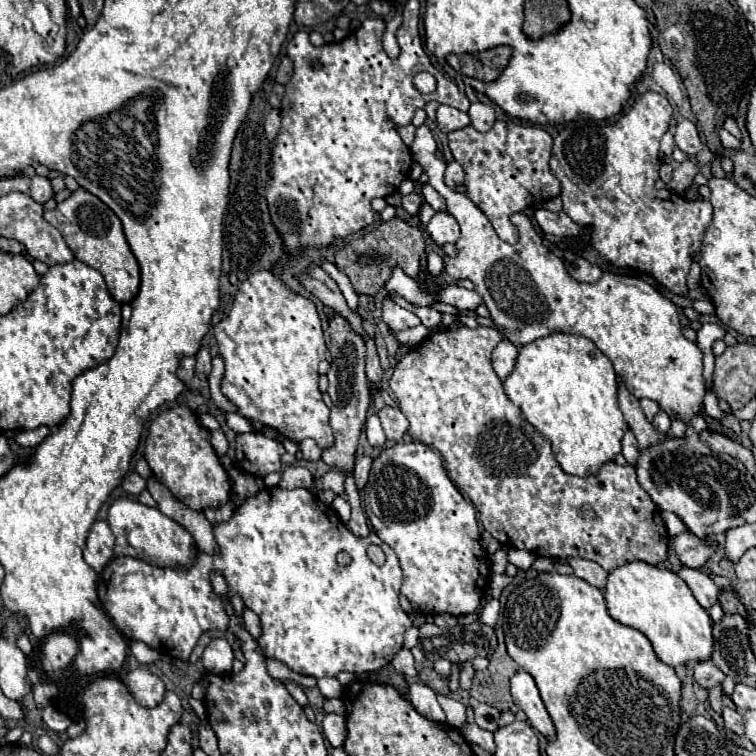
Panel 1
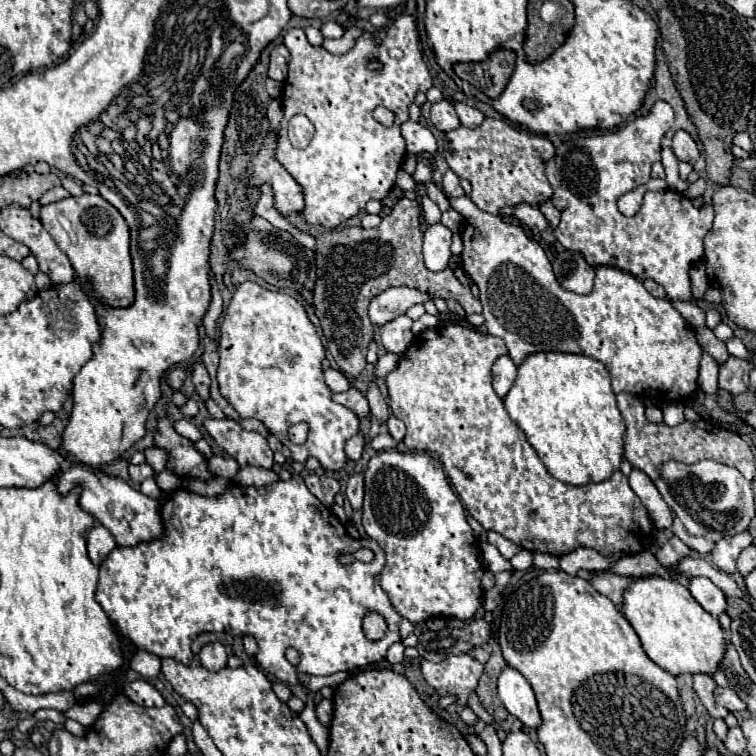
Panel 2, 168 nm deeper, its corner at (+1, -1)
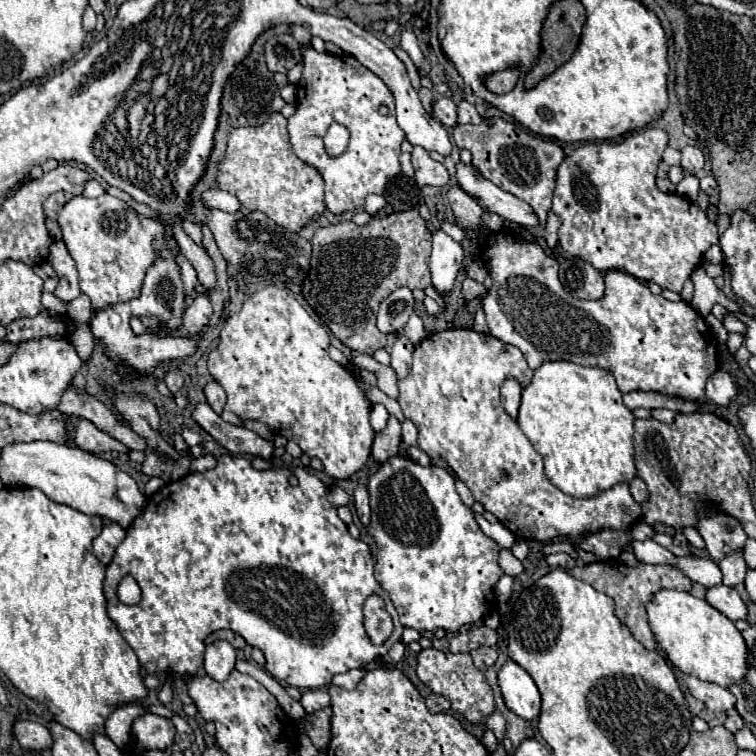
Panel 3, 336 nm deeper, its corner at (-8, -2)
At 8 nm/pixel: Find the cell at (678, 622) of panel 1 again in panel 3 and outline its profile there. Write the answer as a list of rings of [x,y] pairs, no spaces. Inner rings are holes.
[[[663,589],[653,595],[647,613],[657,643],[667,653],[669,661],[683,673],[719,683],[721,687],[739,685],[747,675],[747,645],[741,631],[707,601],[685,591]]]

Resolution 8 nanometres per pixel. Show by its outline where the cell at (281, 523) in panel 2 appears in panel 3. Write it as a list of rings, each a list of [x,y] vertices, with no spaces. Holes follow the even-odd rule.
[[[227,453],[227,455],[221,455],[217,459],[215,469],[209,469],[209,471],[203,471],[203,473],[189,473],[179,481],[163,485],[153,497],[149,497],[143,513],[137,515],[137,519],[131,523],[123,543],[117,547],[115,557],[109,563],[107,577],[105,577],[105,597],[107,597],[109,617],[119,627],[119,633],[129,643],[129,647],[135,651],[141,667],[147,669],[149,673],[179,673],[179,675],[191,673],[191,675],[195,675],[203,665],[205,637],[213,631],[219,631],[219,629],[231,629],[231,631],[239,633],[251,647],[257,647],[257,649],[263,651],[263,655],[267,659],[265,667],[279,683],[287,683],[287,685],[293,685],[297,689],[321,689],[321,687],[329,685],[335,675],[345,673],[349,669],[365,667],[365,665],[377,661],[379,657],[383,657],[389,651],[389,647],[393,643],[401,641],[403,625],[399,623],[397,611],[395,611],[389,595],[379,587],[379,583],[373,575],[373,565],[375,565],[375,559],[371,557],[369,545],[359,541],[359,539],[353,539],[349,535],[347,525],[337,517],[337,507],[333,507],[327,501],[327,485],[315,473],[311,473],[303,467],[295,467],[295,469],[273,467],[273,469],[267,469],[267,471],[259,471],[251,465],[251,459]],[[291,475],[297,477],[295,487],[289,483]],[[125,575],[133,575],[135,581],[141,587],[141,601],[137,605],[125,605],[117,599],[117,585]],[[373,593],[383,599],[385,609],[393,619],[391,637],[381,645],[373,645],[365,627],[363,627],[363,603]]]

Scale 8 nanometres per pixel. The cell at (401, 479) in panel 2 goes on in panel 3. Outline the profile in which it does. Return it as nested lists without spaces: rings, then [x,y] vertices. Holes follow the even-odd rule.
[[[393,457],[369,479],[371,497],[369,533],[377,545],[375,579],[389,593],[403,627],[417,631],[457,631],[463,625],[481,621],[495,607],[495,585],[503,575],[497,563],[499,545],[487,537],[475,521],[471,509],[463,505],[455,491],[455,481],[445,467],[423,467],[405,457]]]

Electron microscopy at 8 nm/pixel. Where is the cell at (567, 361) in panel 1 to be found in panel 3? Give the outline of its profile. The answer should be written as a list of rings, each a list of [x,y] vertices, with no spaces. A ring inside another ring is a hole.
[[[567,361],[543,363],[533,381],[523,389],[517,423],[533,443],[535,451],[543,455],[545,477],[563,493],[571,497],[595,497],[617,483],[631,483],[635,477],[633,447],[635,417],[621,399],[621,391],[613,375],[599,367],[583,367]]]

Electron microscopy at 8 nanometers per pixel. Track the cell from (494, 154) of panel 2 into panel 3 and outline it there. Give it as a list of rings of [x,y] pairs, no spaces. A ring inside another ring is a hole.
[[[501,117],[483,119],[477,125],[457,125],[453,129],[453,139],[459,149],[469,149],[473,153],[473,165],[485,179],[529,203],[539,217],[539,227],[545,227],[555,189],[555,173],[565,159],[563,149],[555,141],[531,135]]]

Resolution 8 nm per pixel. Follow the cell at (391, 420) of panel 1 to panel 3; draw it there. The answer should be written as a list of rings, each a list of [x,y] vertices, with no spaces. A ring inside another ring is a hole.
[[[403,421],[403,441],[407,443],[407,445],[411,445],[411,447],[415,447],[417,445],[417,429],[415,429],[415,425],[411,423],[411,421]]]

